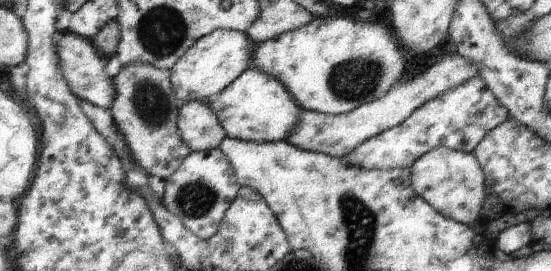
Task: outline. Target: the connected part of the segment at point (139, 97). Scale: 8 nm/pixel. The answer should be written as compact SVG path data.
M147 64L122 66L120 73L113 77L116 98L110 109L133 159L148 175L164 181L180 168L192 152L177 131L176 117L183 103L177 100L169 77L170 71Z

